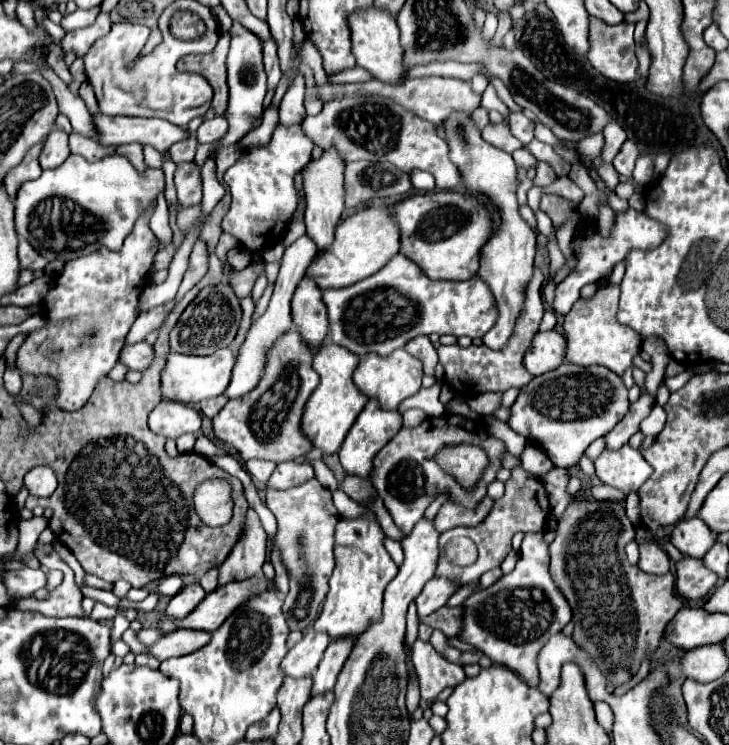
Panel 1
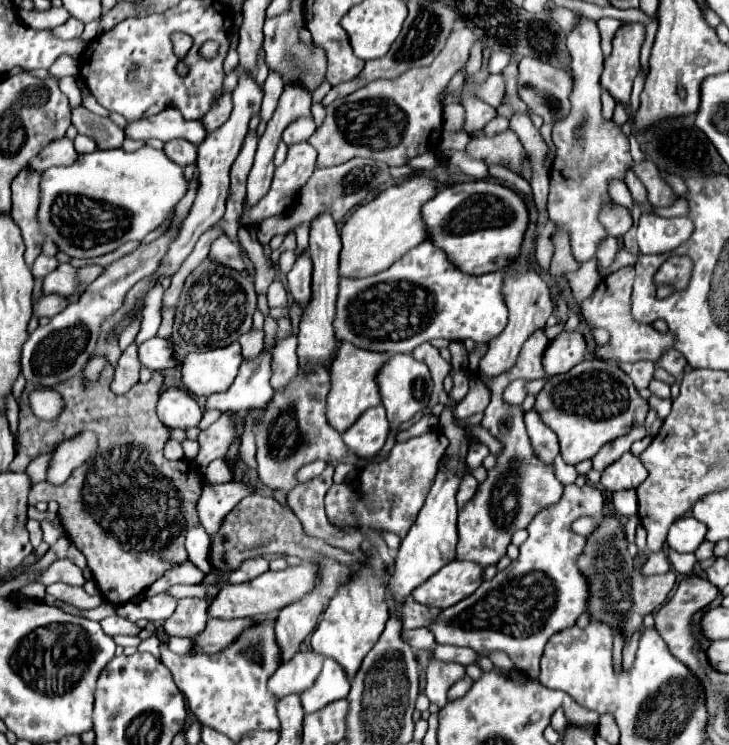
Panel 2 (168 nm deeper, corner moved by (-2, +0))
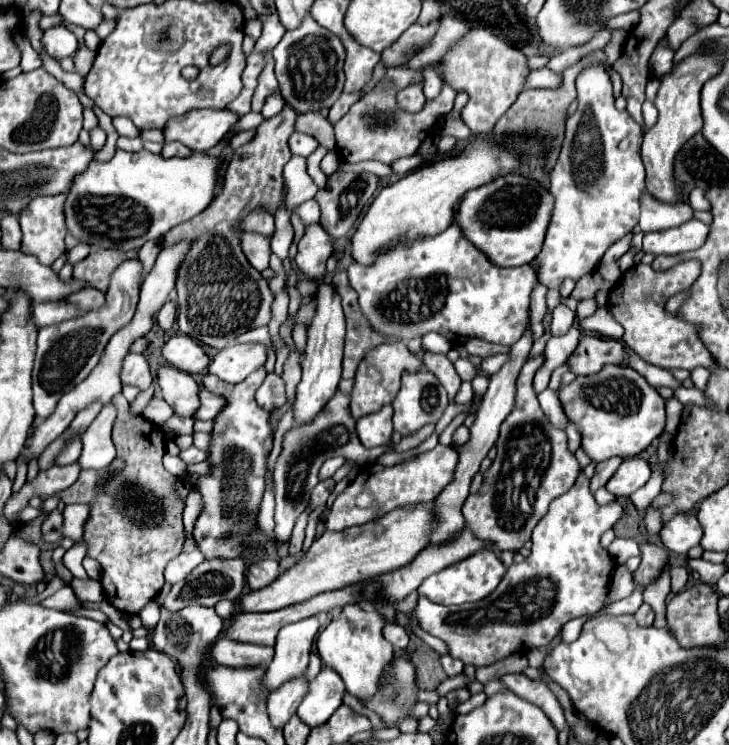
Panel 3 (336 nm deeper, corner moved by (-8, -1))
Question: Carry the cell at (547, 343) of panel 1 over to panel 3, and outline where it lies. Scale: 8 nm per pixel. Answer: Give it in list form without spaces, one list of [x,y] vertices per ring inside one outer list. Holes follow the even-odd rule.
[[[586,335],[576,351],[568,357],[568,363],[570,363],[570,369],[572,373],[576,375],[594,375],[598,371],[602,371],[604,365],[628,365],[628,353],[624,351],[624,343],[618,341],[618,339],[602,339],[602,337],[592,337],[592,335]]]

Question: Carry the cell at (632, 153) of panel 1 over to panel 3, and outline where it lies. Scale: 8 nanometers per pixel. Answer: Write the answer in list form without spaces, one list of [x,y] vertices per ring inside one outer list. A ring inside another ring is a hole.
[[[650,193],[642,197],[642,215],[640,215],[640,229],[642,233],[662,231],[670,227],[678,227],[694,217],[694,209],[688,203],[668,205],[654,199]]]

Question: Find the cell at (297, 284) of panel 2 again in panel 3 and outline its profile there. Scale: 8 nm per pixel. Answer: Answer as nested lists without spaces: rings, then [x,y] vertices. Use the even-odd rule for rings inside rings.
[[[312,223],[312,227],[306,227],[304,237],[298,241],[298,255],[294,259],[300,273],[304,273],[308,279],[322,279],[330,255],[332,239],[320,227],[320,223]]]

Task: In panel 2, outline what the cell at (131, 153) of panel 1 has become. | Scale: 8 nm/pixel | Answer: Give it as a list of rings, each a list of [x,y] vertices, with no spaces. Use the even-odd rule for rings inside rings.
[[[84,106],[72,108],[72,124],[76,126],[78,134],[90,136],[102,150],[114,150],[122,146],[124,140],[122,128],[118,128],[110,118],[92,114]]]

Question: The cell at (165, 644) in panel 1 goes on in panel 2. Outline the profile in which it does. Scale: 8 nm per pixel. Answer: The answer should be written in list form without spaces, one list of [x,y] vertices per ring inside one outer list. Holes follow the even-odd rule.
[[[210,618],[206,630],[192,638],[194,654],[214,654],[224,650],[244,628],[250,626],[250,618],[236,618],[236,620],[220,620]]]

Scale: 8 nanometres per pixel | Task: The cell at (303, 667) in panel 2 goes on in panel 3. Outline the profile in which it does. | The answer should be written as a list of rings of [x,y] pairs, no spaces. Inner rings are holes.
[[[298,677],[298,679],[292,679],[290,683],[284,683],[282,687],[278,687],[268,695],[268,717],[272,727],[284,729],[288,719],[296,715],[296,707],[304,699],[306,691],[308,691],[306,679]]]

